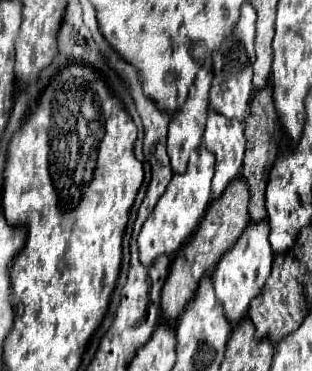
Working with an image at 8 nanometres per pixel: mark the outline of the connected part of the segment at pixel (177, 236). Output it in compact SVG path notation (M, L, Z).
M201 147L201 153L197 157L189 159L189 169L181 175L173 175L171 183L167 185L167 191L163 193L161 201L155 205L153 213L143 223L143 229L139 233L139 257L143 265L153 265L157 257L167 255L173 257L193 235L195 227L199 225L201 217L205 215L209 203L211 203L211 179L213 179L213 153L209 153L205 147Z

